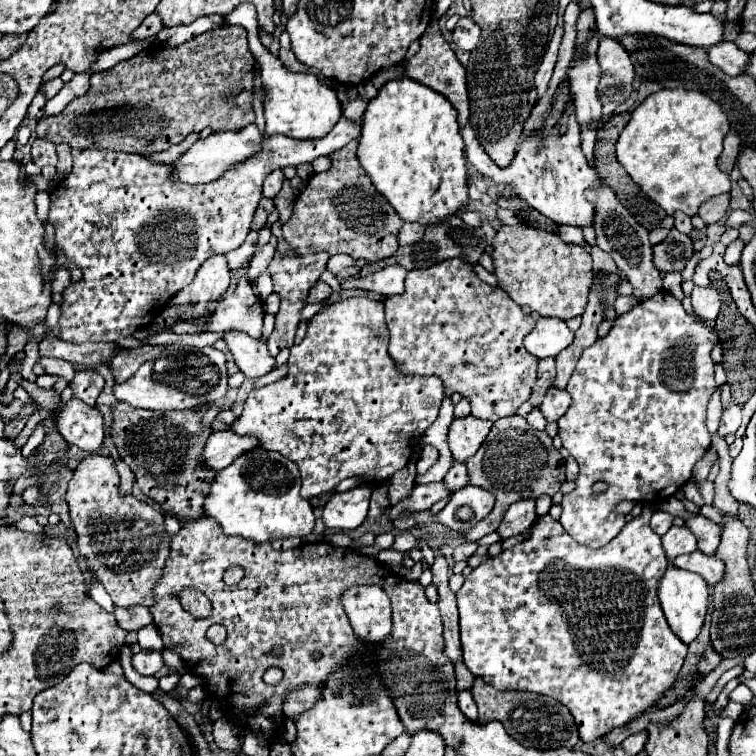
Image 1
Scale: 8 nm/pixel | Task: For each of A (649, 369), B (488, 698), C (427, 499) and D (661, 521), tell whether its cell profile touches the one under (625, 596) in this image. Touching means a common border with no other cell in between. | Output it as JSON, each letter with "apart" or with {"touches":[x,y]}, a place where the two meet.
{"A":{"touches":[585,545]},"B":{"touches":[539,694]},"C":"apart","D":{"touches":[651,527]}}

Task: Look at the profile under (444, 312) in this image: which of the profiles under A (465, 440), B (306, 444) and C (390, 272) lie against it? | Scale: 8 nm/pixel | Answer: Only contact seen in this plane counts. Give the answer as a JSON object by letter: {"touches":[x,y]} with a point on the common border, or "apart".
{"A":{"touches":[481,418]},"B":{"touches":[392,358]},"C":{"touches":[404,288]}}

